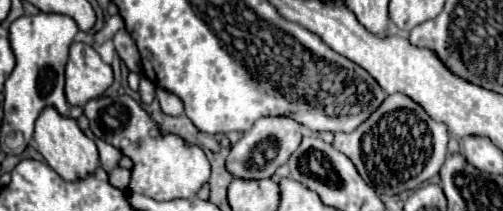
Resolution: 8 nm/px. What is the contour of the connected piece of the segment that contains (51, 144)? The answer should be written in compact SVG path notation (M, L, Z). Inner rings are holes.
M46 106L38 120L36 120L36 128L34 128L34 142L38 146L38 152L44 156L44 160L64 178L64 180L80 180L92 172L96 172L96 168L100 166L100 158L98 158L98 150L94 140L90 140L80 128L78 122L70 116L62 116L54 106Z

